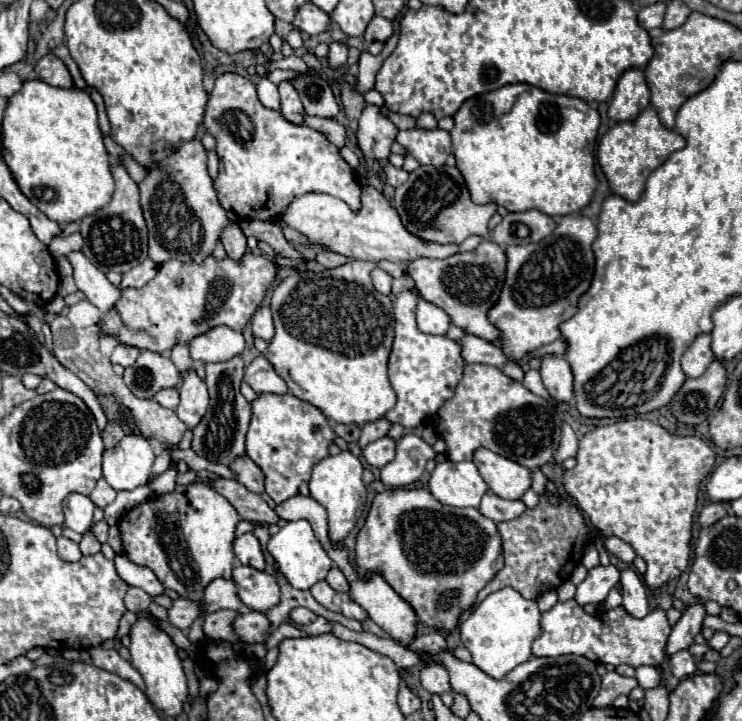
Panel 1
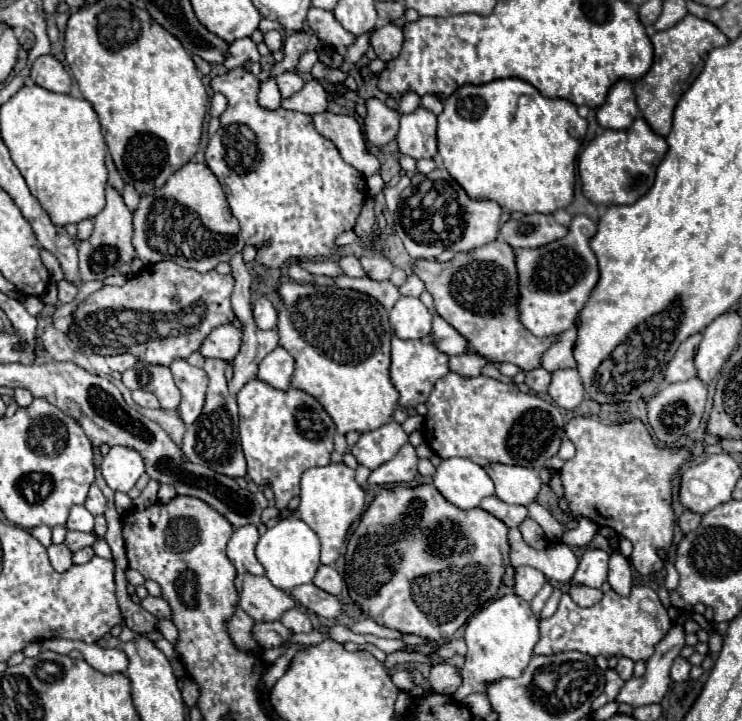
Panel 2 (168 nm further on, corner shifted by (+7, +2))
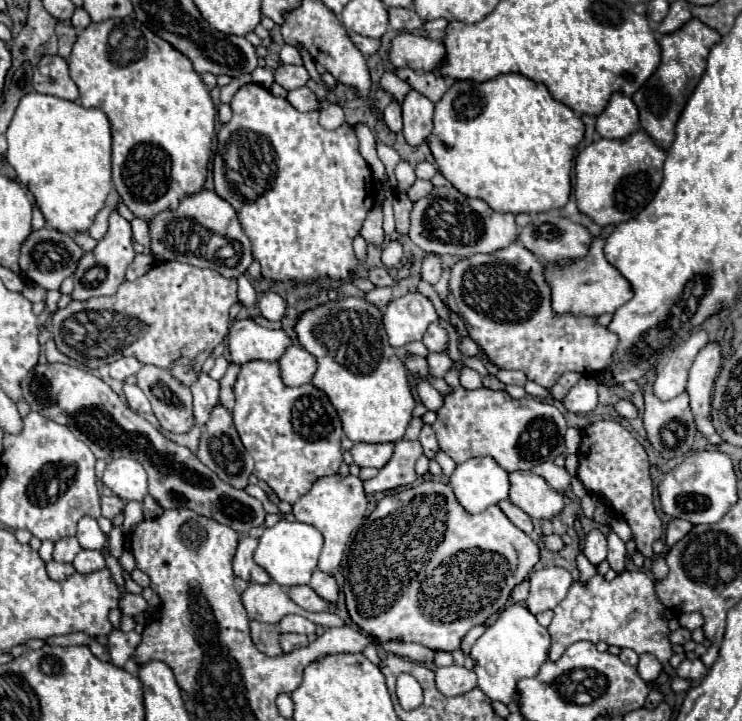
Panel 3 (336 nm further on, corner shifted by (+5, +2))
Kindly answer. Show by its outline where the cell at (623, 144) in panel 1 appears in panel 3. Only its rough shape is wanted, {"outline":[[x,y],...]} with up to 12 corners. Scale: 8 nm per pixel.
{"outline":[[644,130],[576,158],[576,202],[598,226],[632,220],[666,152]]}

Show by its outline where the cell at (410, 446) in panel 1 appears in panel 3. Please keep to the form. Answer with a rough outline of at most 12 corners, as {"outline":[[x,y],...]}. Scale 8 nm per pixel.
{"outline":[[398,440],[388,464],[364,482],[366,492],[384,492],[416,480],[422,446]]}

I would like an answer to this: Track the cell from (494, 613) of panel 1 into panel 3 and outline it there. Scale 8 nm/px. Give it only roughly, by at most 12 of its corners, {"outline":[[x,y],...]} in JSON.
{"outline":[[520,602],[472,646],[478,688],[516,700],[548,660],[550,634]]}

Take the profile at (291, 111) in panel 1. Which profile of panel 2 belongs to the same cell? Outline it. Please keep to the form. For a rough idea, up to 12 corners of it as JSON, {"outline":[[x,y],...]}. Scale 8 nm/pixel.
{"outline":[[296,72],[276,76],[282,98],[288,98],[304,86]]}

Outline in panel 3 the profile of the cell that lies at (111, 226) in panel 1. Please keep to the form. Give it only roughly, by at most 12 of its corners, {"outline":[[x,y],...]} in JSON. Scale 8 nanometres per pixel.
{"outline":[[116,210],[74,272],[74,300],[114,294],[134,260],[132,228]]}

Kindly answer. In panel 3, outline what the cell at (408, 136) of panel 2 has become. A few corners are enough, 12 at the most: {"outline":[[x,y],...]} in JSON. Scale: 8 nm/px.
{"outline":[[412,90],[402,102],[404,138],[428,142],[434,104]]}

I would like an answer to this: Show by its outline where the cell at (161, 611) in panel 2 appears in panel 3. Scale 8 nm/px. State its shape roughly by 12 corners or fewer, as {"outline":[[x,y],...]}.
{"outline":[[122,594],[120,610],[126,616],[148,610],[136,594]]}

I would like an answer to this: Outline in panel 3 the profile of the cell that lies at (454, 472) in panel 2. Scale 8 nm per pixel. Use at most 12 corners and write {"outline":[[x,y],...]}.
{"outline":[[492,458],[456,466],[448,480],[470,514],[508,498],[508,472]]}

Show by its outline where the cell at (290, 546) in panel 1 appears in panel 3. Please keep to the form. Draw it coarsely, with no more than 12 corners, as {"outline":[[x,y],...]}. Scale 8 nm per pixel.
{"outline":[[304,522],[266,528],[254,560],[284,588],[308,584],[322,534]]}

